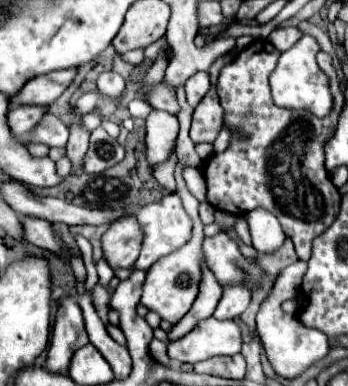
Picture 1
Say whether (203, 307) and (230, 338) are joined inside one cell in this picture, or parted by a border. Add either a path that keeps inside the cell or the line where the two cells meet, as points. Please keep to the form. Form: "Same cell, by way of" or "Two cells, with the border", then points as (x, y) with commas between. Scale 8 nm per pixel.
Two cells, with the border (168, 342), (178, 341), (178, 339), (185, 337), (200, 321), (213, 316)

